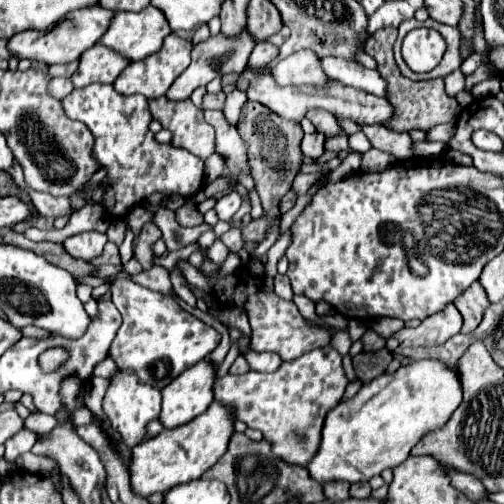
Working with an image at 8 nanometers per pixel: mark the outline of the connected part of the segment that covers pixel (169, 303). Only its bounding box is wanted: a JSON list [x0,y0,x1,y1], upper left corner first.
[110,278,220,388]

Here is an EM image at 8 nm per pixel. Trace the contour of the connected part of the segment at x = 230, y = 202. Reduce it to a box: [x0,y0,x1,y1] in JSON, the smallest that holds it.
[214,192,242,222]

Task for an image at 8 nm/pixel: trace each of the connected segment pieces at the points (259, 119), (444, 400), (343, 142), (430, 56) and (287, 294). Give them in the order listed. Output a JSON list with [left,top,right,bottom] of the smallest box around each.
[[238,102,302,242],[308,360,460,486],[324,136,355,153],[402,28,446,72],[274,274,294,300]]

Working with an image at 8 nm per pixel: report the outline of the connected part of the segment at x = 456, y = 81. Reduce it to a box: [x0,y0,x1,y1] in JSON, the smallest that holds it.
[444,68,464,96]

